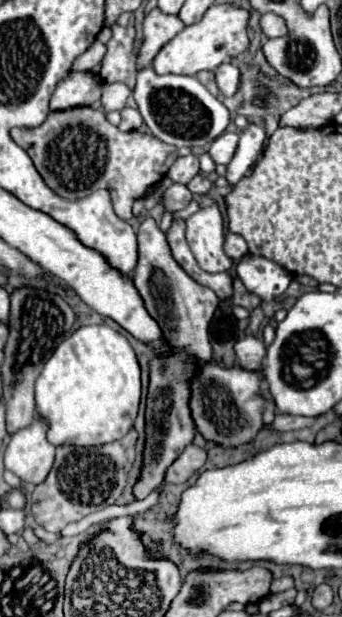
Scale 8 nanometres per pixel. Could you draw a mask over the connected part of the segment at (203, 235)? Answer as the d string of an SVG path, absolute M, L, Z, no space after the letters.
M217 205L203 207L187 219L187 243L203 271L219 273L233 267L233 259L225 253L223 241L223 215Z

